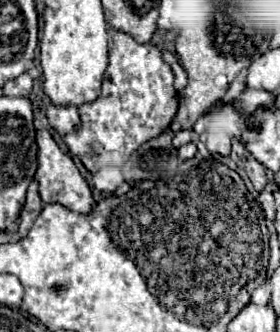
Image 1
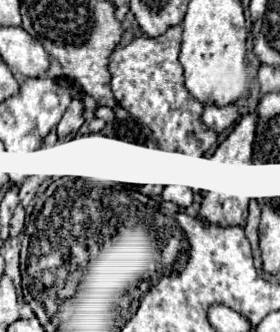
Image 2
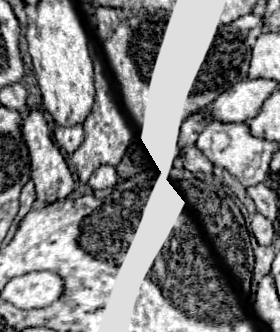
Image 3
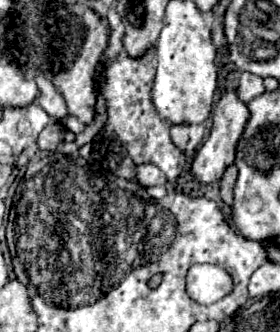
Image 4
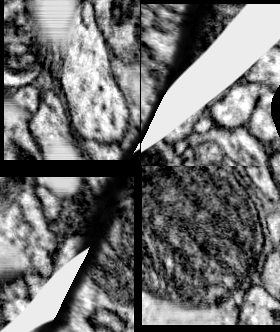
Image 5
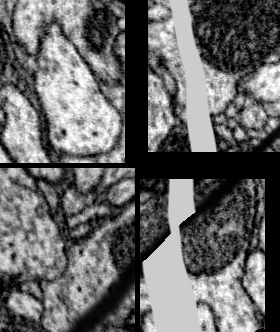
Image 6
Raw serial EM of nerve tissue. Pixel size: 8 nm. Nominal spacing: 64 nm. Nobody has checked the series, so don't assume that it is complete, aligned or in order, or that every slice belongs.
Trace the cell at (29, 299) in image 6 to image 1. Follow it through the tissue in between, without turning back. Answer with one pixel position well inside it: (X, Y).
(5, 289)

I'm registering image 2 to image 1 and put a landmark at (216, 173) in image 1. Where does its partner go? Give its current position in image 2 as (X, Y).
(72, 186)

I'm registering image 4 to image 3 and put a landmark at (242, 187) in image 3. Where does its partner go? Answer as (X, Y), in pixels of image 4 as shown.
(10, 169)

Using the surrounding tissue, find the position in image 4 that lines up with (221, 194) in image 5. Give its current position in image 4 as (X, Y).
(42, 186)

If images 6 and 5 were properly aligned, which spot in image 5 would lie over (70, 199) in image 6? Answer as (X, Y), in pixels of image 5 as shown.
(80, 203)

